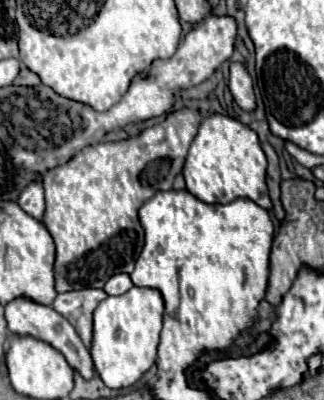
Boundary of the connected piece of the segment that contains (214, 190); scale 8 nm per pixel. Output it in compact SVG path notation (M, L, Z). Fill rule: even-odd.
M212 113L202 119L184 163L186 189L204 203L230 203L236 197L248 197L264 209L272 209L266 189L266 155L258 135L238 119Z

